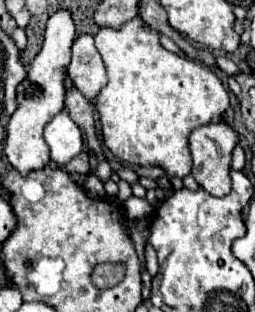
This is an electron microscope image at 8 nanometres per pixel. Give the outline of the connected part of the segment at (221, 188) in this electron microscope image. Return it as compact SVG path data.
M223 120L199 126L191 132L191 136L189 136L189 148L191 148L191 156L193 156L191 176L199 182L199 186L205 192L209 192L213 196L227 196L231 192L229 172L231 172L231 156L233 156L233 150L237 144L239 144L239 134Z

